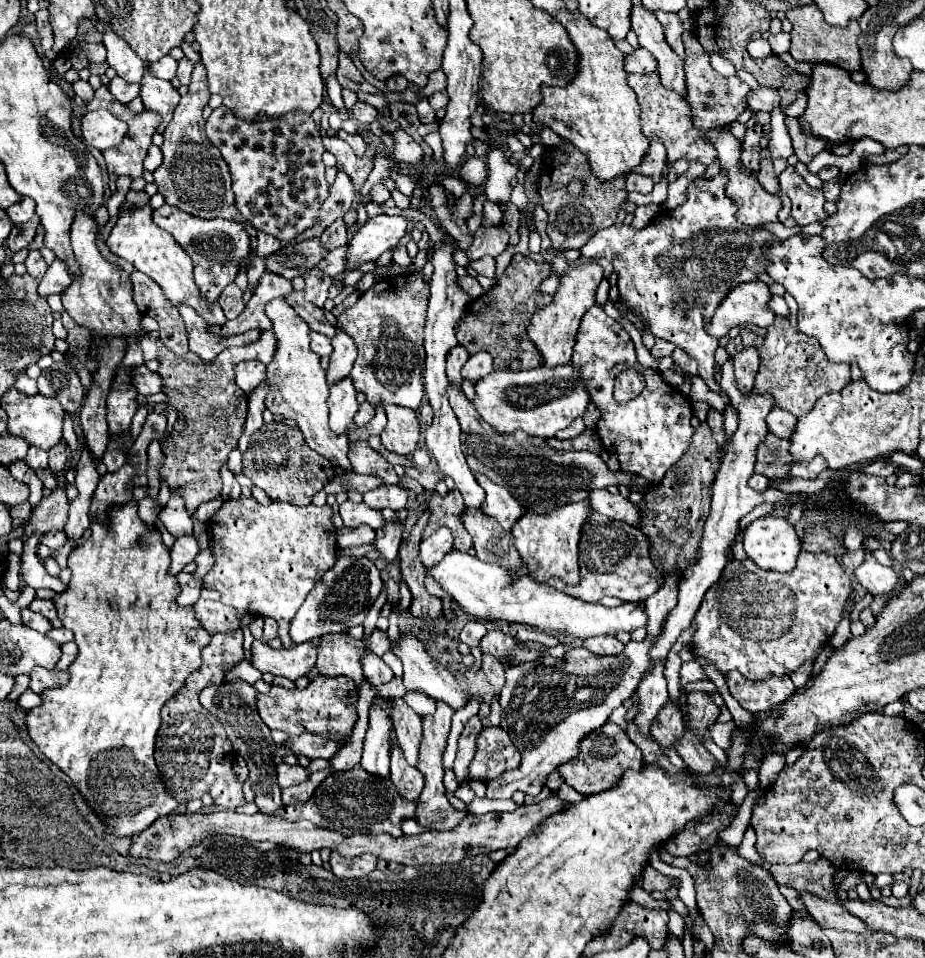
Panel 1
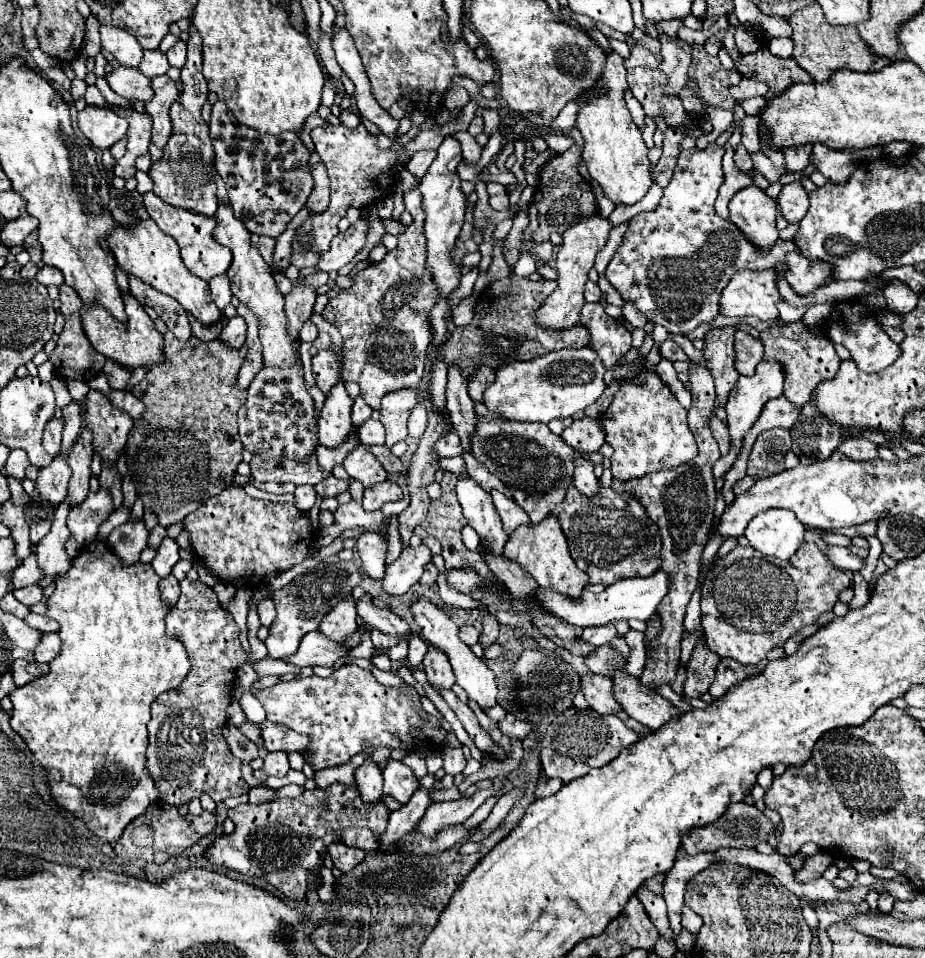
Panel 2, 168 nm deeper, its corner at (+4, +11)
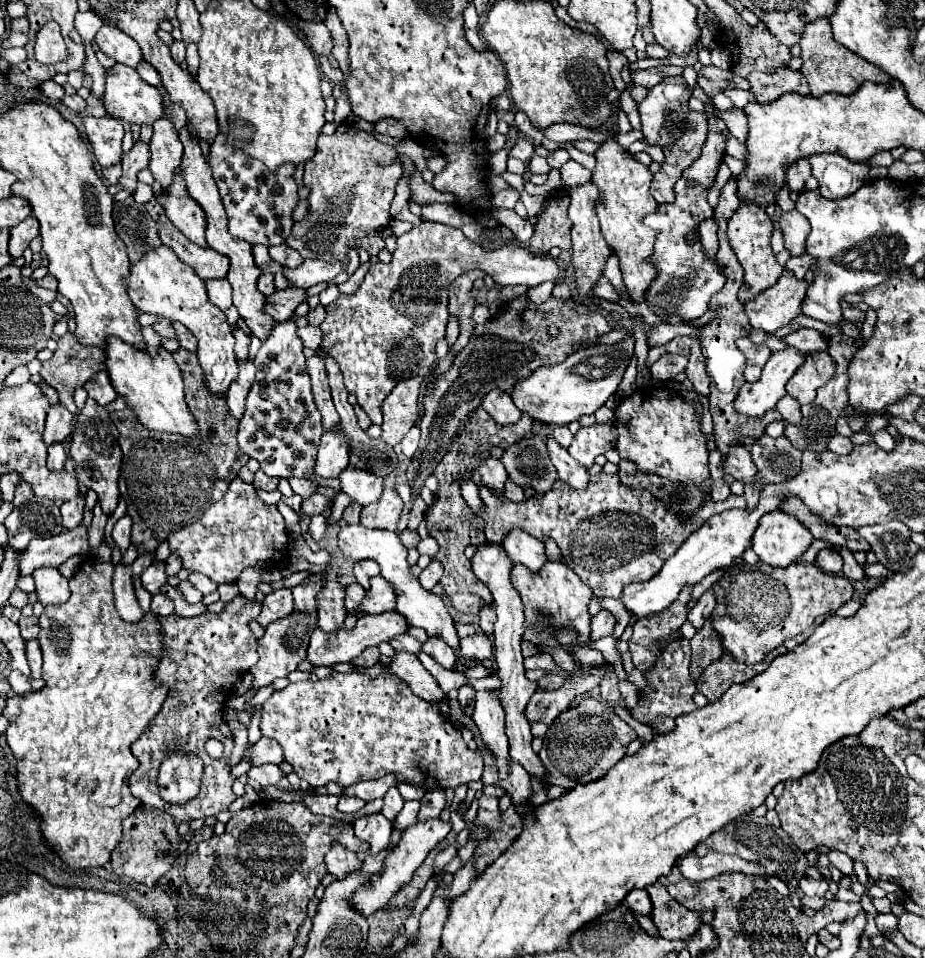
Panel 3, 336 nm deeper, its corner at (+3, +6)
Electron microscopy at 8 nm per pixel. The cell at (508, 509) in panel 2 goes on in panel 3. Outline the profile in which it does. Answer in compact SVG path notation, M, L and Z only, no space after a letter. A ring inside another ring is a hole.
M511 529L503 539L503 547L513 563L527 565L533 571L537 571L547 561L543 543L523 529Z

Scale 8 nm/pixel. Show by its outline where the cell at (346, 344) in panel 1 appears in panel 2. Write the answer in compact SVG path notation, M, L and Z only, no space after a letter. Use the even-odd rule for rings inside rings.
M320 350L316 356L312 356L312 372L316 378L316 386L322 390L324 396L332 390L332 386L338 384L342 364L330 350Z

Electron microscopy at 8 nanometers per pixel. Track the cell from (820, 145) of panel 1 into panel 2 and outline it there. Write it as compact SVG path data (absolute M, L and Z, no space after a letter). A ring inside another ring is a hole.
M796 146L796 148L784 148L784 160L786 160L786 172L802 172L808 166L812 146Z

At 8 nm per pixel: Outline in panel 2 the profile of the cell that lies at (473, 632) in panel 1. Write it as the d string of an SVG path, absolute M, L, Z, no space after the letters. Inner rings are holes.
M462 626L462 628L460 628L460 640L466 642L468 646L478 644L478 638L480 638L478 628L474 628L474 626Z

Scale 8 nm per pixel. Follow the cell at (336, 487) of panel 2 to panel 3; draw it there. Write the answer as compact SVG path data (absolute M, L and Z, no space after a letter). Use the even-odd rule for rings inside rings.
M315 491L311 497L303 499L301 511L303 511L303 513L307 513L309 517L313 517L313 515L323 513L325 509L329 509L329 505L333 505L333 499L331 499L331 497L327 497L327 495L323 495L323 493L319 493L319 491Z

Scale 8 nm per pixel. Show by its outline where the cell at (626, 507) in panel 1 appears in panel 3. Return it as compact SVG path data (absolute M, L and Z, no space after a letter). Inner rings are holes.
M553 437L547 439L547 449L549 449L549 457L551 457L561 481L571 485L573 489L585 489L589 485L589 469L583 467L581 463L573 461L569 451L563 449Z

